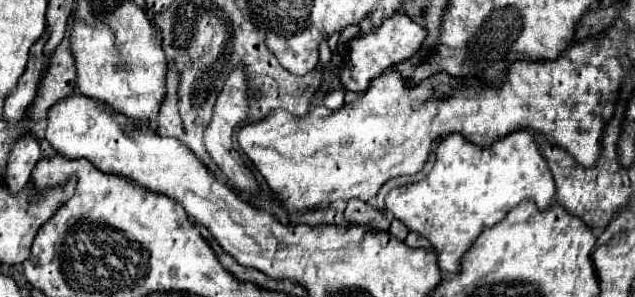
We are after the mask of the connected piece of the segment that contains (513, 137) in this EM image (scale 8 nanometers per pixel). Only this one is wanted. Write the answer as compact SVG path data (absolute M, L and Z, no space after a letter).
M519 129L485 149L473 145L461 133L447 135L437 147L437 161L433 171L423 181L389 191L389 195L385 197L385 207L389 213L393 213L395 219L405 223L409 231L415 231L429 239L433 249L439 253L441 271L447 275L455 275L459 273L461 259L465 257L469 247L473 247L481 231L503 221L503 217L525 199L533 201L541 211L549 209L549 205L555 201L555 181L535 137L527 129Z

